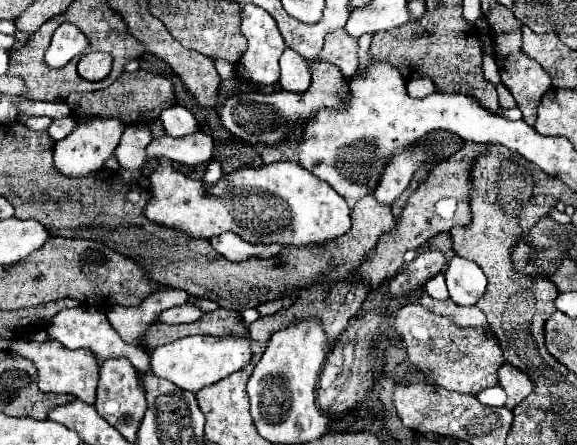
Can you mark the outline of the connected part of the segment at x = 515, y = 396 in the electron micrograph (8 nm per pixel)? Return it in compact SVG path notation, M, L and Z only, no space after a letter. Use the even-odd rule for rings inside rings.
M505 362L499 368L499 384L507 392L509 410L513 410L513 406L517 406L525 396L529 396L533 392L533 380L525 372L519 372L519 368L515 368L509 362Z

